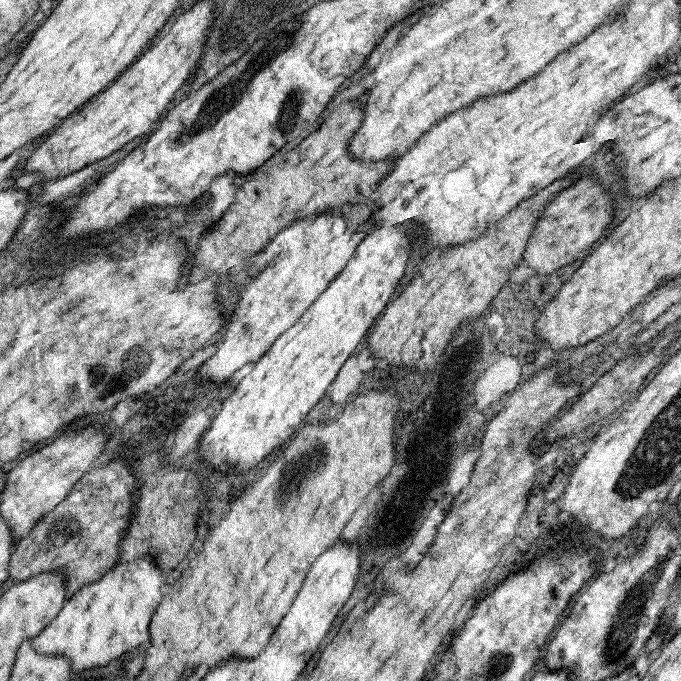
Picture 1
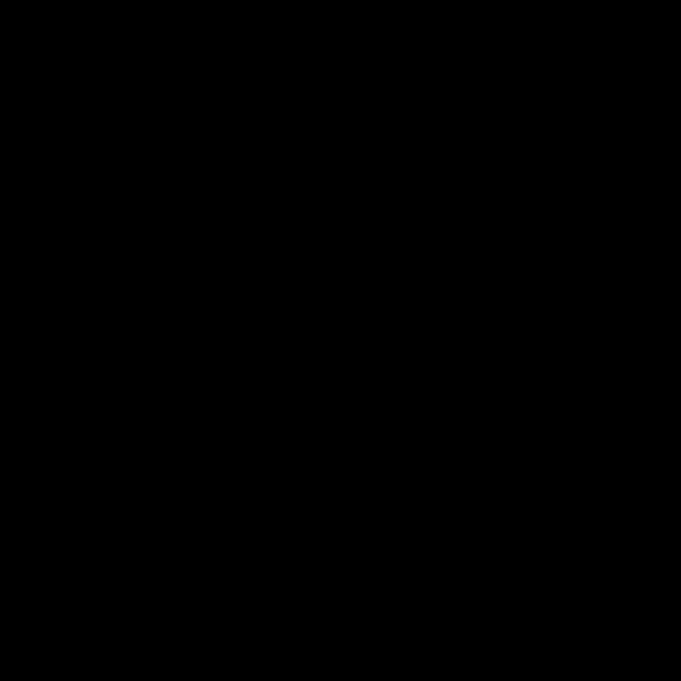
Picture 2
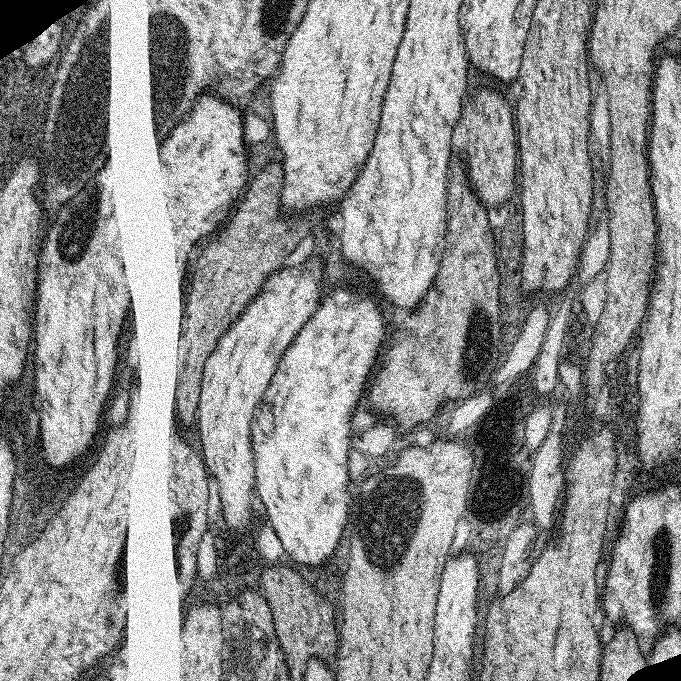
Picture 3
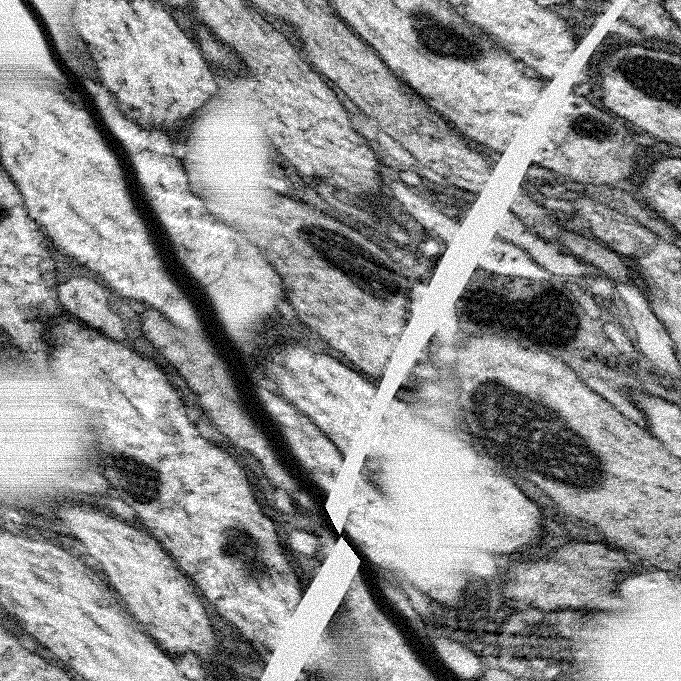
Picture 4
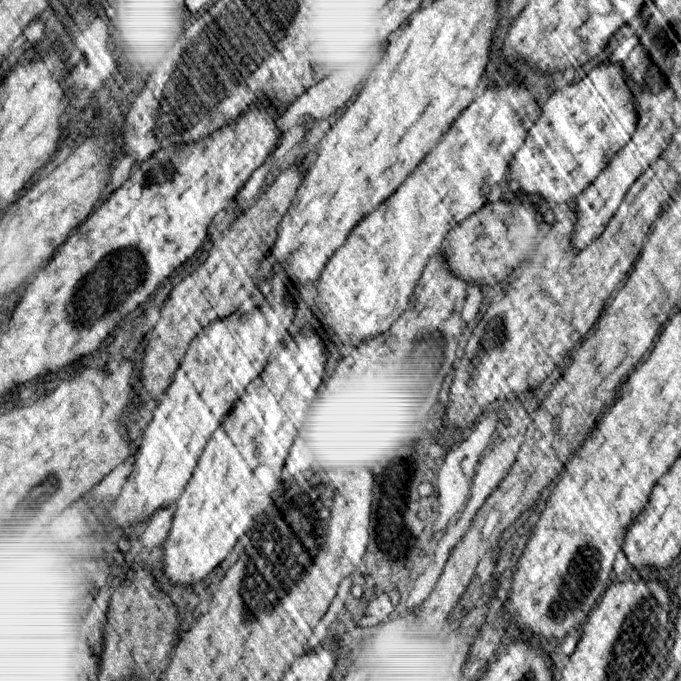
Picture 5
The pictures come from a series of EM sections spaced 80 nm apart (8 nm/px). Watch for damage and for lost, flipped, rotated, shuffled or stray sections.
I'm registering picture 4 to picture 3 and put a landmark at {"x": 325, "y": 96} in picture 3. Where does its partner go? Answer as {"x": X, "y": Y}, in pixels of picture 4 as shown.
{"x": 98, "y": 219}

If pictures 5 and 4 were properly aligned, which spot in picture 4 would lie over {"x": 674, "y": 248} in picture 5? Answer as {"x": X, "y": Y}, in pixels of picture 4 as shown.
{"x": 288, "y": 2}

